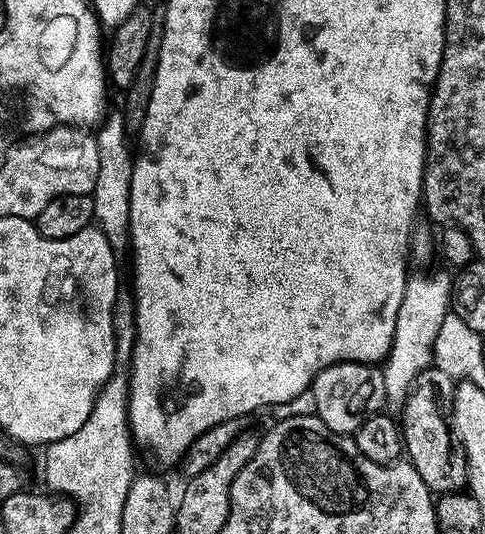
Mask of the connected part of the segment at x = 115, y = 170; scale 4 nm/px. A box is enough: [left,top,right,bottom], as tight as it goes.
[91,112,135,255]

